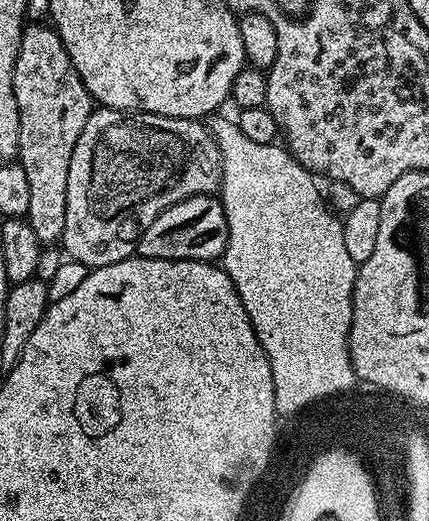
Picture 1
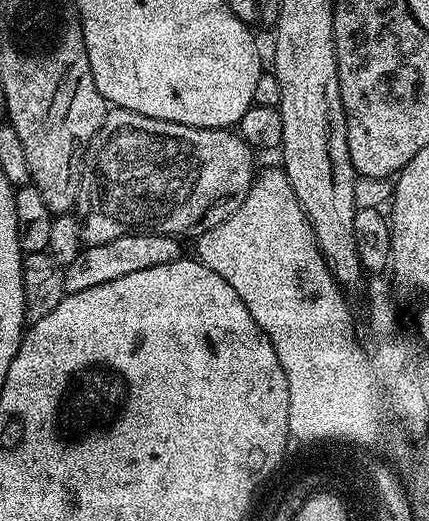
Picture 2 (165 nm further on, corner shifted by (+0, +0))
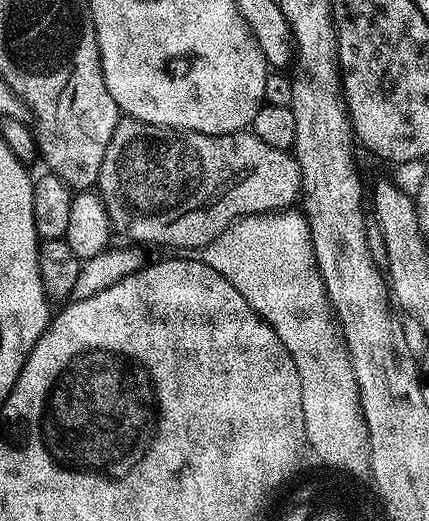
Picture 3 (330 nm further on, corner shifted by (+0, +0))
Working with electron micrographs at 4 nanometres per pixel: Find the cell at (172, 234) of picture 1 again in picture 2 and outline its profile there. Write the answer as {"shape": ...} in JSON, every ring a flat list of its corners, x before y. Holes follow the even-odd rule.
{"shape":[[135,232,123,235,122,238,112,239,110,242,87,245,80,250,72,262,63,267,65,295,102,285,103,282,113,281,123,274,132,274,137,270,146,270,152,266,179,260,184,254,180,243,181,241,173,236,163,236,153,232]]}

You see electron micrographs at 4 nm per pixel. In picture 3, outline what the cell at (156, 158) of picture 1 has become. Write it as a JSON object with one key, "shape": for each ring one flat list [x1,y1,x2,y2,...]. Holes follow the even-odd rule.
{"shape":[[131,118,121,119,120,124,114,130,114,134,110,138,110,146,106,146,106,158,102,158,102,170,98,181,98,191,104,199,104,205,108,210,108,217,112,219,113,229,117,233,125,232,129,236,129,241,141,240,144,244,161,244,164,248,174,248,174,250,184,250,184,210,190,206,198,206,216,184,220,184,224,178,228,178,230,174,238,172,238,170,248,170,256,166,256,176,260,174,262,178,262,190,268,190,268,206,270,212,279,212,288,210,293,207,292,204,301,199,300,190,300,167,296,161,295,155,291,151,283,152,282,150,274,150,274,146,266,146,266,142,262,142,262,138,258,138,251,130,243,132,233,132,230,136,211,136,210,134,198,134,197,132,181,132,178,128,160,128,157,124,147,124,141,120]]}

